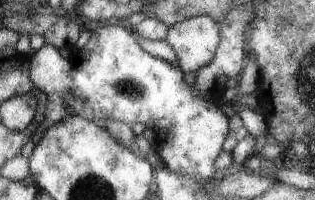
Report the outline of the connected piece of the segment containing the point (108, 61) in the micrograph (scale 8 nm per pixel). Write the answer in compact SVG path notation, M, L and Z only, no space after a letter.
M123 20L123 24L112 25L105 24L103 27L95 28L91 31L91 36L85 46L80 49L73 49L71 57L65 59L61 57L59 53L59 48L51 44L44 44L39 48L35 53L33 53L30 58L30 74L35 82L36 87L46 93L47 103L46 103L46 112L44 113L44 120L40 125L39 129L34 133L31 140L39 143L42 137L46 134L46 131L54 126L56 123L62 122L62 119L65 119L67 116L81 116L87 119L106 119L111 118L112 120L119 120L123 123L126 123L128 126L133 125L134 123L141 123L145 125L147 121L151 121L153 124L154 134L155 134L155 145L157 146L158 152L156 160L159 162L159 165L163 165L165 169L176 174L184 174L185 176L191 176L192 178L201 178L202 180L207 180L213 176L214 172L214 161L218 156L218 153L221 151L221 144L229 131L228 118L223 114L223 111L219 108L222 104L221 101L203 99L192 87L190 84L185 83L183 80L184 71L177 65L171 65L167 63L164 59L157 59L156 57L151 57L148 53L145 53L141 49L137 42L134 40L134 35L131 34L131 28Z

